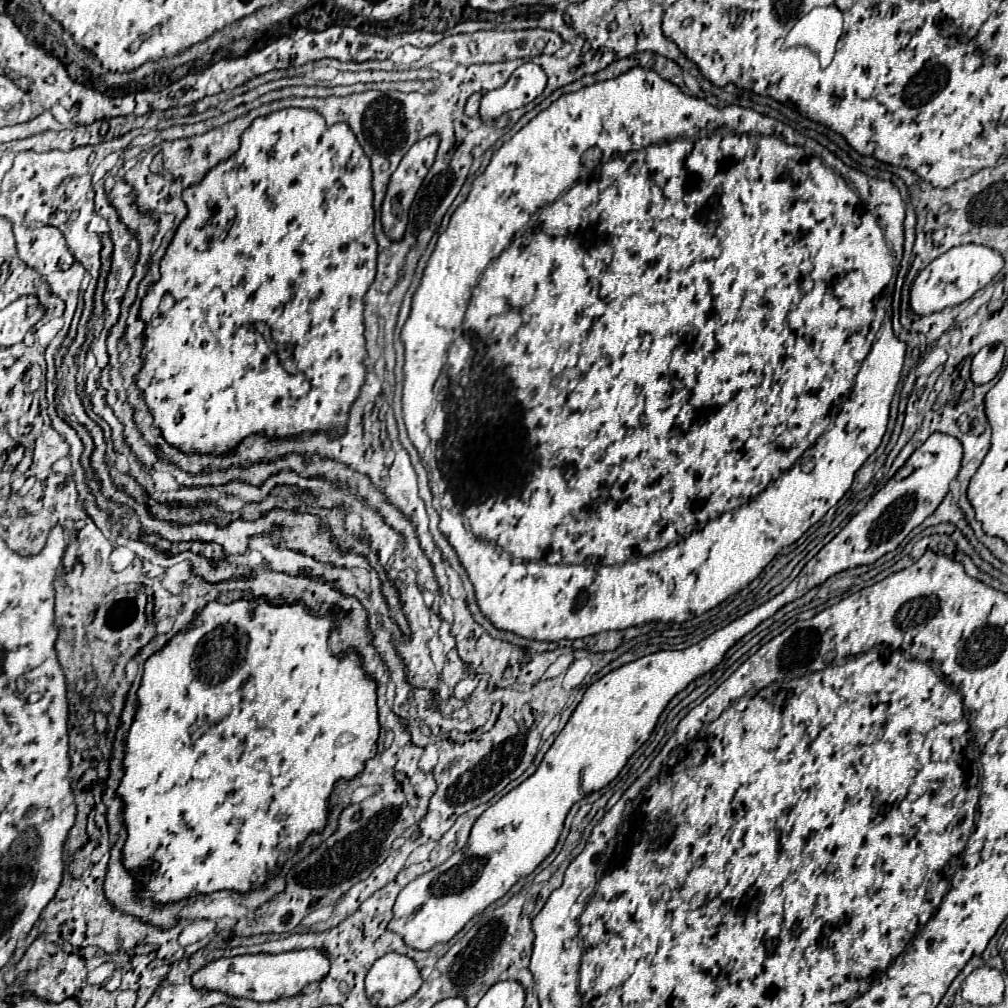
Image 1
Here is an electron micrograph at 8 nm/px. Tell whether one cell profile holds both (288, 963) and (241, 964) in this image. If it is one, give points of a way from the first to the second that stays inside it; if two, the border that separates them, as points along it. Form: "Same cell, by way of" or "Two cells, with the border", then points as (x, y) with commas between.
Same cell, by way of (265, 963)

